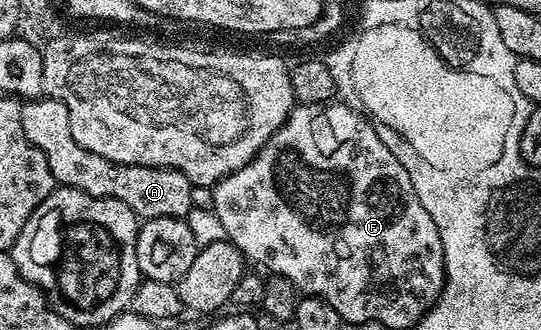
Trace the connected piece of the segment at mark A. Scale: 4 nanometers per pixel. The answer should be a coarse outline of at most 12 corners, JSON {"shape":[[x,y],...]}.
{"shape":[[67,104],[21,107],[54,183],[141,220],[186,219],[194,185],[170,166],[119,164],[71,136]]}

